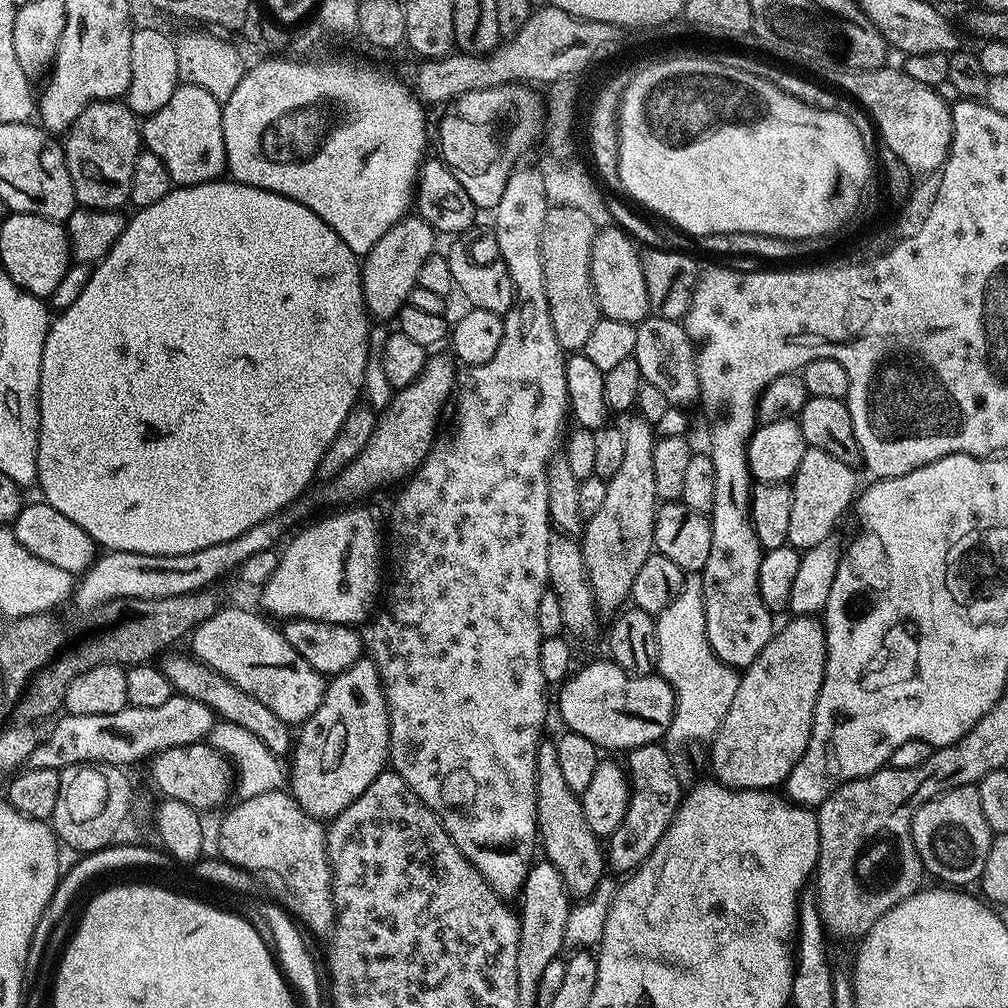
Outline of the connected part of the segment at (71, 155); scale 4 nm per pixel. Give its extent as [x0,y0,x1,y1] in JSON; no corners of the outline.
[62,99,142,210]

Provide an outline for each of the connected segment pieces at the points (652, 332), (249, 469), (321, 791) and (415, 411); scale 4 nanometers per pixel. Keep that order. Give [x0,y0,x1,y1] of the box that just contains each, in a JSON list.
[[633,314,699,406],[36,178,370,556],[290,658,390,822],[320,355,458,506]]

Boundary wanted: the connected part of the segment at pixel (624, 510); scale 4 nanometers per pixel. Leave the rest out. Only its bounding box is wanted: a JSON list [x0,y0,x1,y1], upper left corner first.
[580,414,658,614]

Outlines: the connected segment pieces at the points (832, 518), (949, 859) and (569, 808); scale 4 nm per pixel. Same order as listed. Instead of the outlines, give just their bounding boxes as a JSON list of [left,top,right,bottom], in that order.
[[788,448,858,550],[912,784,993,886],[536,738,606,897]]

